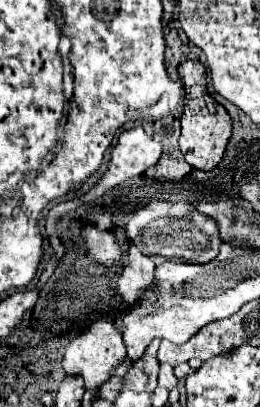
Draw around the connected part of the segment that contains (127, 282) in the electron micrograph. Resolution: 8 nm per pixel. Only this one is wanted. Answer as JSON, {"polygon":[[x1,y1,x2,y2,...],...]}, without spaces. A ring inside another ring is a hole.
{"polygon":[[130,243,130,251,126,255,128,265,122,269,118,279,118,293,128,303,138,303,144,289,148,289,154,283,156,265,150,257,142,255,134,243]]}

